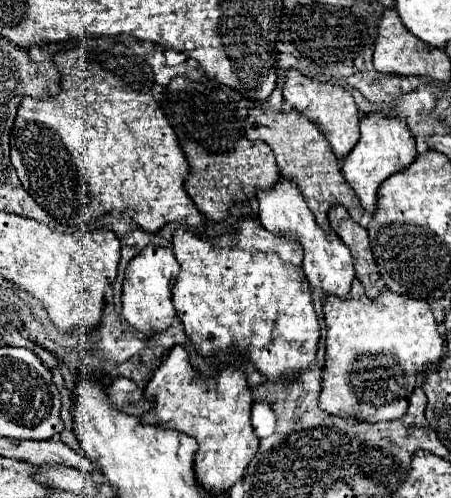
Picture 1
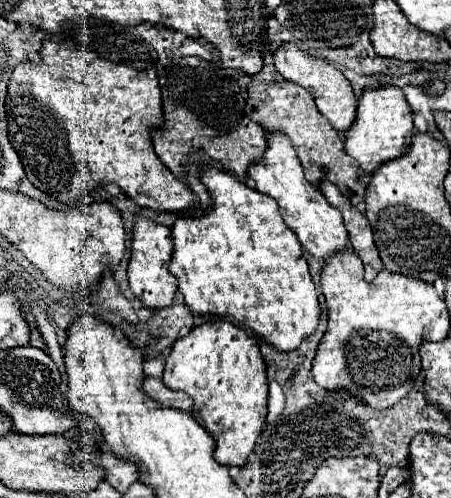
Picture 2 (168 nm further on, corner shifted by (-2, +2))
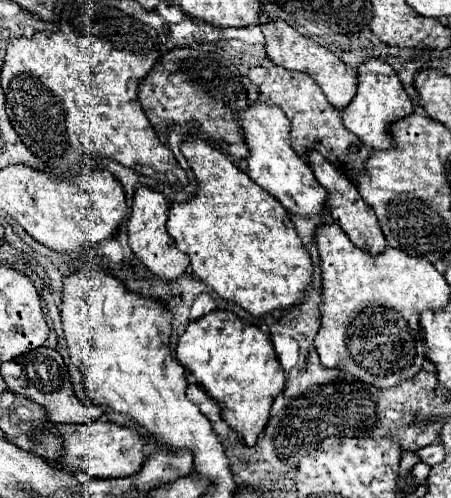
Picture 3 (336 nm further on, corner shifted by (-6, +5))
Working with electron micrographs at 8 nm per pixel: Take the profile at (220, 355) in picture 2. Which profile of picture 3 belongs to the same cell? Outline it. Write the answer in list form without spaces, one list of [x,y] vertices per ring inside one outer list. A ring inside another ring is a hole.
[[[214,310],[186,326],[176,346],[176,358],[220,404],[222,420],[242,436],[246,446],[254,446],[268,422],[274,398],[284,388],[284,370],[276,360],[270,336],[244,324],[232,312]]]

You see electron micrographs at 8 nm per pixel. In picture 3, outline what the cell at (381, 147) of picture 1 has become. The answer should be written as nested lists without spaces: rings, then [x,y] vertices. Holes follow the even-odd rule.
[[[370,60],[358,68],[358,94],[348,104],[348,108],[342,112],[344,126],[350,132],[354,132],[372,150],[388,150],[394,144],[390,126],[410,114],[414,114],[412,100],[406,94],[404,84],[400,82],[398,74],[388,62]]]

